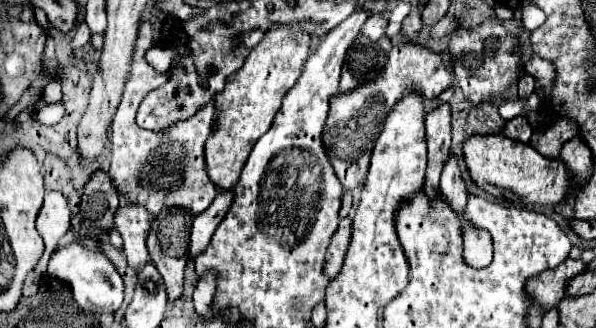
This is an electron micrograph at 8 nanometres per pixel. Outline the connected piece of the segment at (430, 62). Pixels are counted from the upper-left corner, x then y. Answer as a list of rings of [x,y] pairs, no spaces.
[[[400,41],[388,55],[386,69],[368,85],[352,89],[344,95],[336,95],[330,101],[330,115],[324,131],[324,145],[330,153],[330,159],[342,157],[346,161],[346,173],[338,177],[344,189],[354,189],[364,179],[370,165],[370,151],[374,141],[378,139],[380,125],[384,123],[388,111],[396,101],[410,89],[420,91],[426,99],[436,99],[442,91],[446,91],[454,83],[454,73],[446,69],[444,55],[414,41]]]

